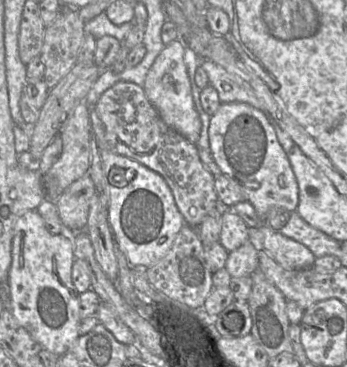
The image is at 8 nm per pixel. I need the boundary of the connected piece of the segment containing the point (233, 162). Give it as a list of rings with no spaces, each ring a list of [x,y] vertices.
[[[223,103],[211,116],[208,134],[213,160],[223,175],[240,185],[247,201],[263,221],[274,208],[296,212],[299,202],[298,183],[278,141],[275,127],[262,110],[247,103]]]

